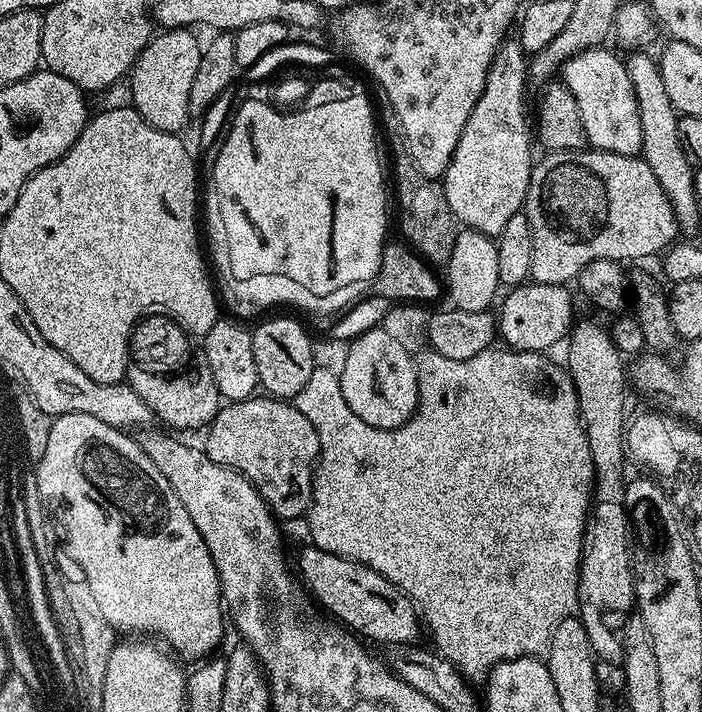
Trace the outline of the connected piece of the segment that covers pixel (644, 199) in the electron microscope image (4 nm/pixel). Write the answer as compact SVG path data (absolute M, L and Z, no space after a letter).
M581 150L579 152L548 152L545 160L537 159L532 169L530 186L524 199L522 211L530 222L530 234L534 234L534 262L530 262L532 271L531 279L538 284L563 284L567 285L568 280L575 281L580 275L580 271L590 262L599 260L644 260L647 256L652 256L655 252L667 249L669 245L677 239L676 232L681 231L680 224L676 221L674 210L670 206L670 198L666 198L666 190L658 186L658 178L654 178L654 170L640 156L623 156L613 152L602 152L599 150Z

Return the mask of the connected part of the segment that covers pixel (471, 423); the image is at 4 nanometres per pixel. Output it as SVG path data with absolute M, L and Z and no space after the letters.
M493 346L482 350L482 354L474 354L474 358L451 360L431 350L425 352L424 357L419 357L416 366L416 377L418 378L418 386L420 387L420 405L416 407L416 412L401 428L375 428L366 422L362 422L362 418L358 418L358 414L354 414L354 410L350 410L350 406L346 406L346 398L342 398L339 371L337 371L335 367L323 368L323 366L317 366L312 369L310 378L306 378L306 386L302 386L302 390L296 395L296 397L300 399L300 404L296 409L302 414L306 414L306 418L310 418L310 422L318 434L318 442L320 443L320 458L316 462L314 475L312 477L312 505L306 513L306 521L308 520L308 532L312 535L311 543L315 545L315 547L326 550L327 552L339 553L341 556L347 556L349 560L356 560L359 564L370 566L375 572L382 574L390 582L394 582L394 586L401 588L401 590L410 597L412 603L416 605L419 615L426 625L427 631L428 628L432 631L432 636L436 639L436 645L434 645L435 651L443 656L445 660L452 663L455 668L459 668L461 672L472 677L478 675L479 672L481 672L481 674L487 673L494 665L501 664L503 660L517 660L523 656L536 656L537 654L543 653L548 647L551 631L554 630L563 619L571 617L573 613L577 611L577 588L580 580L580 563L581 556L584 552L586 525L590 520L590 505L594 500L595 470L592 466L590 446L587 444L587 434L584 432L584 421L580 416L579 398L576 397L576 390L573 387L572 381L568 378L563 378L563 380L557 382L556 389L554 389L553 392L543 392L543 390L532 381L532 376L536 376L540 372L541 353L518 352L509 350L504 346Z

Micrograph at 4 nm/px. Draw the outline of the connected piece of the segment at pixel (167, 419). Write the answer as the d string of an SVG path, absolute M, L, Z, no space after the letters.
M149 316L146 322L139 325L133 339L128 341L128 351L131 363L128 365L127 383L146 402L157 421L161 420L169 429L172 428L200 428L212 423L216 413L222 407L222 397L218 386L214 386L214 374L210 374L210 366L206 362L203 351L197 341L189 336L179 324L168 319L167 316Z

